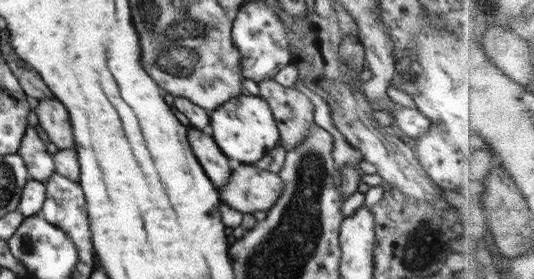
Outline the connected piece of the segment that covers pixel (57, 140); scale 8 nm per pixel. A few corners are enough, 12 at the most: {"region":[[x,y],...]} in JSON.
{"region":[[32,101],[40,126],[60,150],[75,139],[65,105]]}

